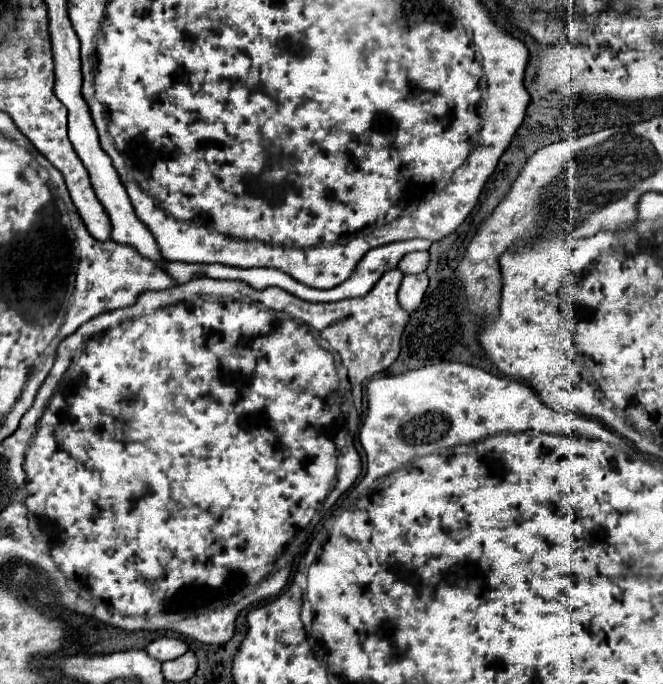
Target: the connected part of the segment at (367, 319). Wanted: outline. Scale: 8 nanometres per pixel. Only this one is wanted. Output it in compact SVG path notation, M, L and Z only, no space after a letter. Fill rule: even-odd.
M398 268L388 270L366 296L348 298L340 302L326 302L320 304L320 308L308 308L308 312L304 312L308 320L312 320L312 316L320 320L320 328L316 330L322 332L324 340L328 340L328 344L340 354L342 366L346 366L348 380L352 385L353 405L358 411L362 410L364 380L374 376L376 372L386 370L398 358L400 352L400 336L408 322L408 312L402 310L396 298L402 278L404 274Z

